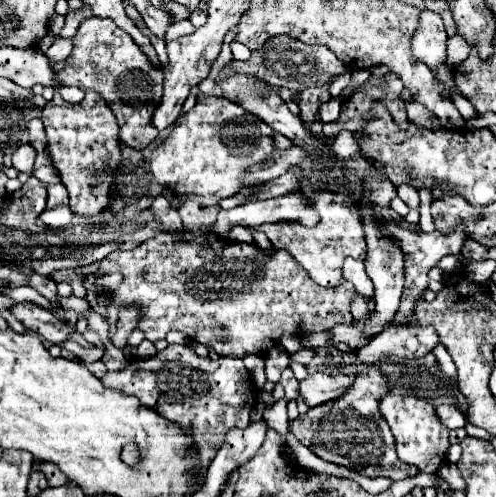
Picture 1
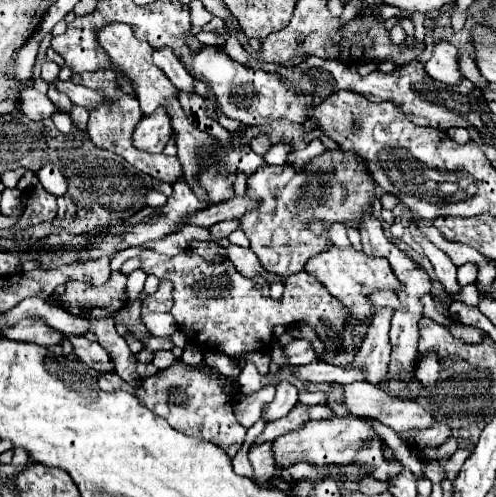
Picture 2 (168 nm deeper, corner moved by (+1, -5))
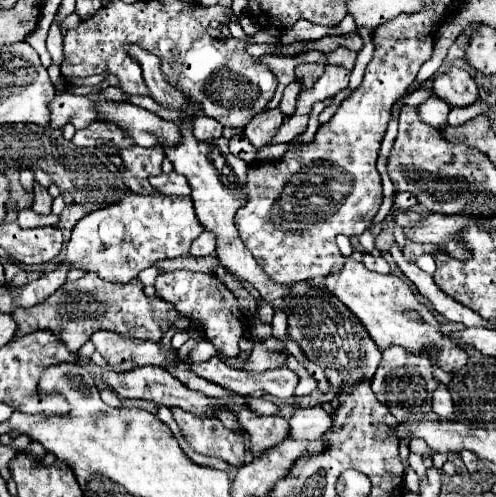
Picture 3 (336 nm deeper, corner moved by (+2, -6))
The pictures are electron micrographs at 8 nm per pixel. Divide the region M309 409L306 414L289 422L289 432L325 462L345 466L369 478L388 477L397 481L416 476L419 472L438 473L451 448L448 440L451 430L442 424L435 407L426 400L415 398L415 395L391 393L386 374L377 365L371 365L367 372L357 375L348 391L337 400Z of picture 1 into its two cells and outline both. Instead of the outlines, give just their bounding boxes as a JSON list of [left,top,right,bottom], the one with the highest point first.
[[289,365,419,481],[379,392,451,473]]

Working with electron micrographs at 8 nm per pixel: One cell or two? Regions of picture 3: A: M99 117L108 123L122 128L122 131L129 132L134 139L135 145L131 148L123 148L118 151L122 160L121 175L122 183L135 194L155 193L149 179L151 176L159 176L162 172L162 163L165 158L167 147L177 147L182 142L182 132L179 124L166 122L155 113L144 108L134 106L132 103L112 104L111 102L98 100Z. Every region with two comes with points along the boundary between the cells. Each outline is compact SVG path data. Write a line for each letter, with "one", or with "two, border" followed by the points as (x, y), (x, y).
A: two, border (135, 145), (145, 147), (161, 146), (164, 149)

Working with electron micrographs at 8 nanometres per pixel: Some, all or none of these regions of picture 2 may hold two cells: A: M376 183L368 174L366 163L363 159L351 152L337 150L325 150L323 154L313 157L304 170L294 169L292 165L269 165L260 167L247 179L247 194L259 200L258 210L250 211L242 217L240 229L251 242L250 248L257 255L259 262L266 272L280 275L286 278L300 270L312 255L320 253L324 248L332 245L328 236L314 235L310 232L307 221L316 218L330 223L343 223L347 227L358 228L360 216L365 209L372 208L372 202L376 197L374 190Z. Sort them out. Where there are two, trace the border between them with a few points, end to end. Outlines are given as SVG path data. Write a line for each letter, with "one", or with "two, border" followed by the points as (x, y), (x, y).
A: one

